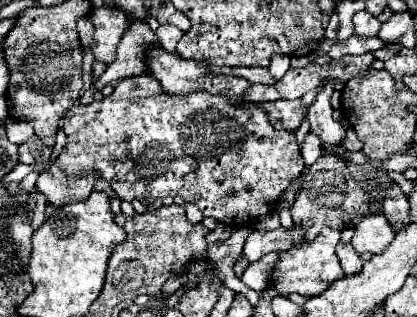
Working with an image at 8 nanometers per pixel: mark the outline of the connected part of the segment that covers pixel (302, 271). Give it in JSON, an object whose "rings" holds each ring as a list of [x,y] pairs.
{"rings":[[[324,228],[314,242],[300,242],[294,244],[290,250],[282,252],[278,264],[272,270],[272,280],[270,280],[270,290],[286,296],[292,292],[298,292],[302,296],[312,296],[316,292],[322,292],[328,284],[332,284],[332,280],[338,280],[340,276],[344,276],[340,262],[336,258],[336,244],[340,240],[340,232],[332,230],[332,228]]]}

